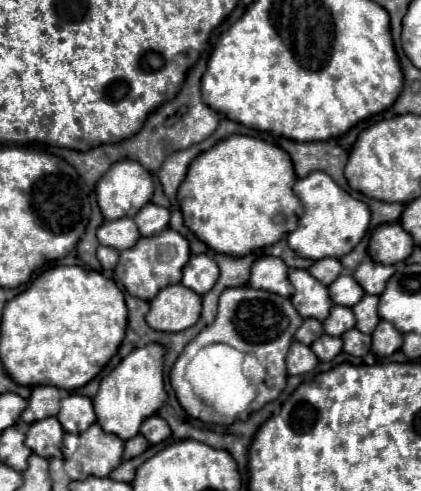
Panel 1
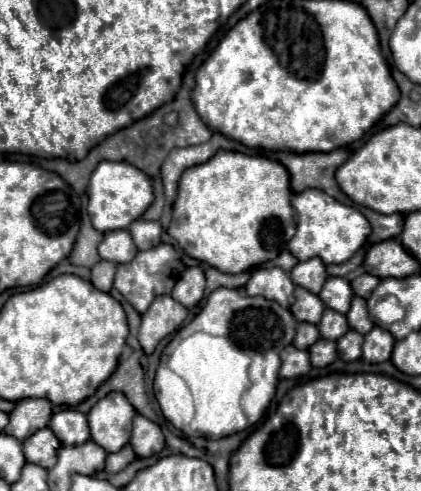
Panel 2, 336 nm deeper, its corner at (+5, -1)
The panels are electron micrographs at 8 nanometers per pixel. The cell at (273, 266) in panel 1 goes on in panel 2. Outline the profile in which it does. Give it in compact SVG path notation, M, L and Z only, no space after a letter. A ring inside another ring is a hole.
M258 267L252 271L250 281L246 283L246 293L278 301L282 307L290 307L294 283L280 267Z

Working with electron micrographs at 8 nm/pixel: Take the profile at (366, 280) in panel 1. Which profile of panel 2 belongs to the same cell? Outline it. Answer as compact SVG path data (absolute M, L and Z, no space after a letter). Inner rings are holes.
M364 273L364 275L356 277L356 279L352 279L352 289L354 289L354 293L356 293L356 295L360 295L360 297L368 299L368 297L370 297L370 293L374 291L374 287L376 287L378 283L380 283L380 279L378 279L378 277Z

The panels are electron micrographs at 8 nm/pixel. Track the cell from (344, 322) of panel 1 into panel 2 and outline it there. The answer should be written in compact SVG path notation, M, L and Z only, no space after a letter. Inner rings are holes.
M326 309L324 315L322 315L322 321L318 323L318 329L320 329L320 335L324 339L330 339L330 341L336 341L340 339L350 327L348 327L348 321L342 313L334 311L334 309Z

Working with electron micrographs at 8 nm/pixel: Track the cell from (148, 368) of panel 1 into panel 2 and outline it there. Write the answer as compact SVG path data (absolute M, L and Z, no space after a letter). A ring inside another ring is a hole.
M108 393L88 413L92 441L96 441L108 453L120 451L130 441L134 415L136 411L124 393Z

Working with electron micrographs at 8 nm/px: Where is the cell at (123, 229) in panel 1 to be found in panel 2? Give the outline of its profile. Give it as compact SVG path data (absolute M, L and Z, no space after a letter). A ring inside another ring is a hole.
M118 229L118 231L104 233L102 243L98 245L98 253L106 261L128 263L130 259L134 259L138 249L134 247L134 241L130 239L130 231L128 229Z

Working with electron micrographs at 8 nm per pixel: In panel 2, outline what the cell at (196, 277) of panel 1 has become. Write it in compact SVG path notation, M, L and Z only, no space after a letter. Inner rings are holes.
M188 267L178 283L172 289L172 297L182 303L184 307L194 307L200 303L200 299L204 297L204 285L206 285L206 277L204 271L200 267Z

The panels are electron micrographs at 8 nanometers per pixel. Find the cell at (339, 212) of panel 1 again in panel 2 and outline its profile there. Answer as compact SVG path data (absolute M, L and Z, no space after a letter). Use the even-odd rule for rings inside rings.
M308 187L306 191L294 195L292 207L298 213L298 229L296 229L296 235L288 243L288 251L298 261L320 257L326 265L344 263L362 247L362 243L372 231L368 219L356 207L336 201L334 197L326 195L322 189Z

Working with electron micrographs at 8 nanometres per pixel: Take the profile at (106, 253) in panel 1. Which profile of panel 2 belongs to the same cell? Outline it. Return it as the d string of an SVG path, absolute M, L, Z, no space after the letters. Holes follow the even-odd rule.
M100 261L92 267L92 285L100 291L110 291L112 283L114 283L114 273L116 273L116 265L110 261Z

